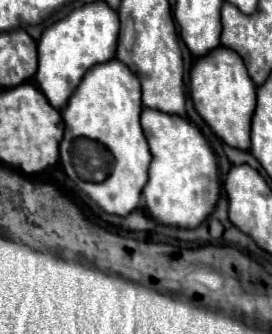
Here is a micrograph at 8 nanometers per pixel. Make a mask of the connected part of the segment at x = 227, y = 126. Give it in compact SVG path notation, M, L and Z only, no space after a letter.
M216 47L196 59L190 71L190 97L200 117L222 137L230 147L250 149L250 121L256 109L256 85L252 83L244 61L228 47Z

